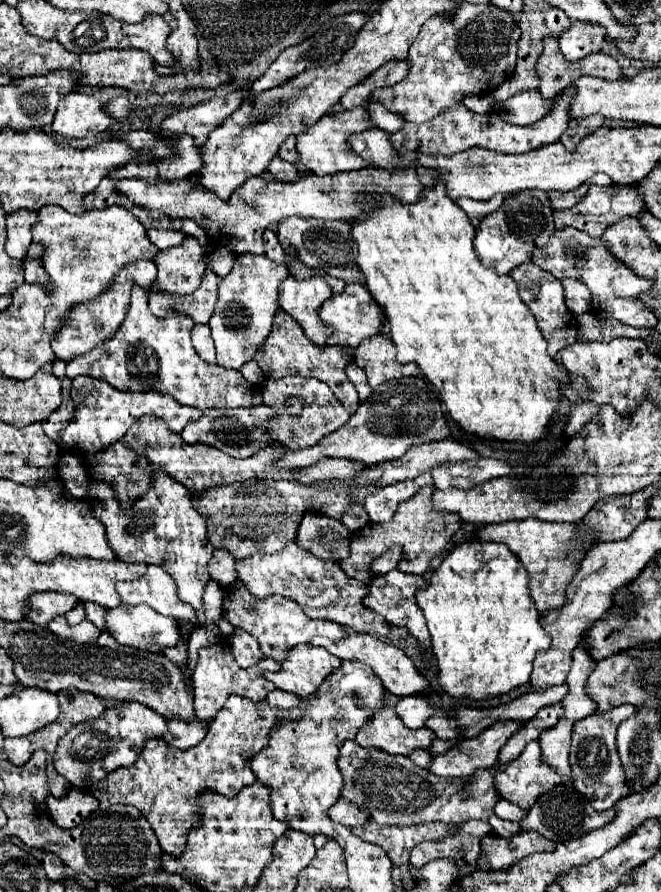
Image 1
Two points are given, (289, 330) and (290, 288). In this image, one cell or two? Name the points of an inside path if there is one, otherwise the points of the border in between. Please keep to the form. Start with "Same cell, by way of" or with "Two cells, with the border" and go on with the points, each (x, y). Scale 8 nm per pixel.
Two cells, with the border (280, 310), (293, 317), (303, 328), (309, 341), (312, 341), (318, 348), (328, 346)

